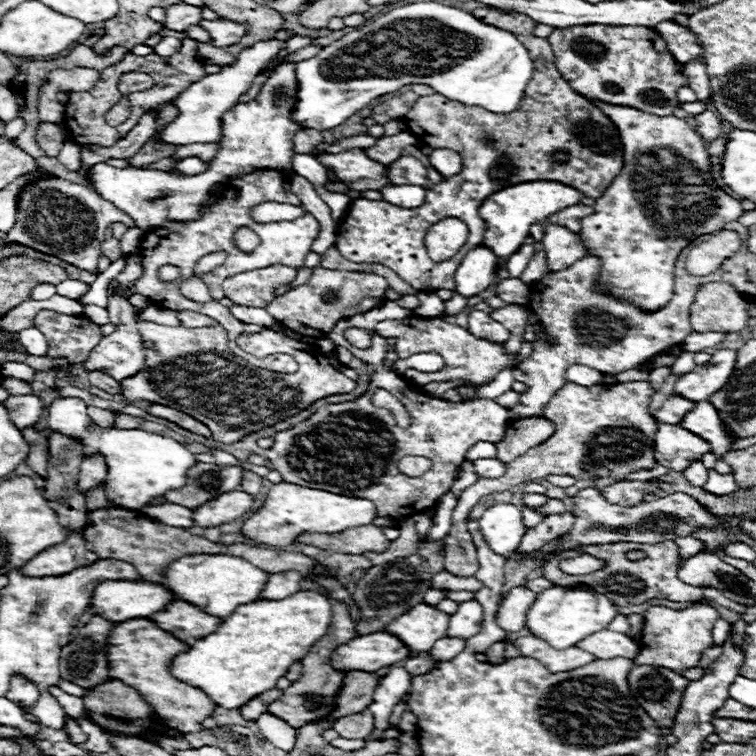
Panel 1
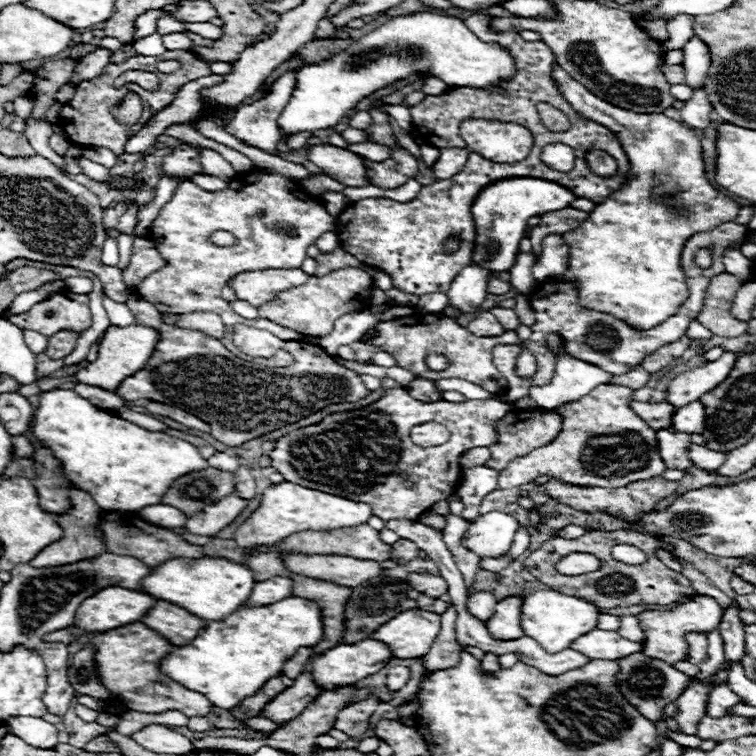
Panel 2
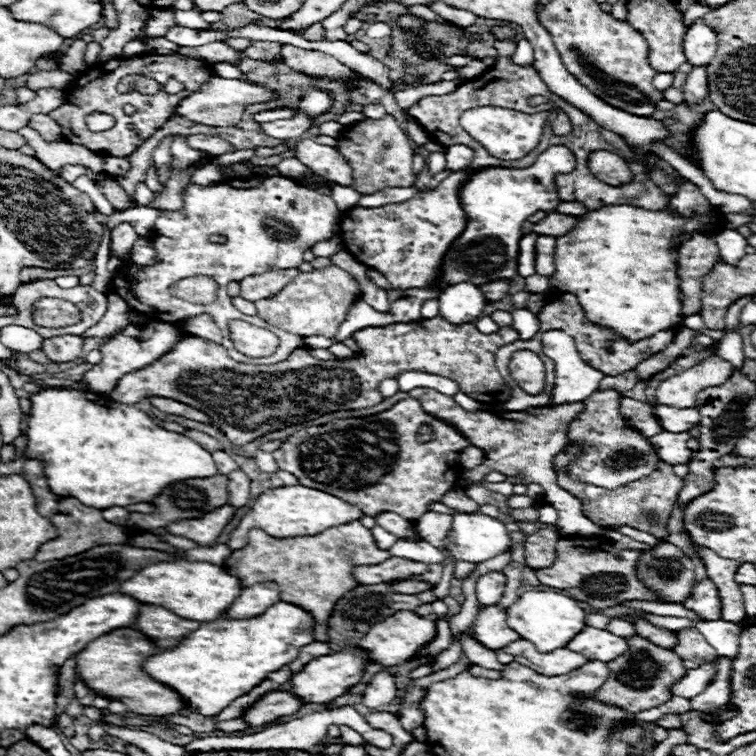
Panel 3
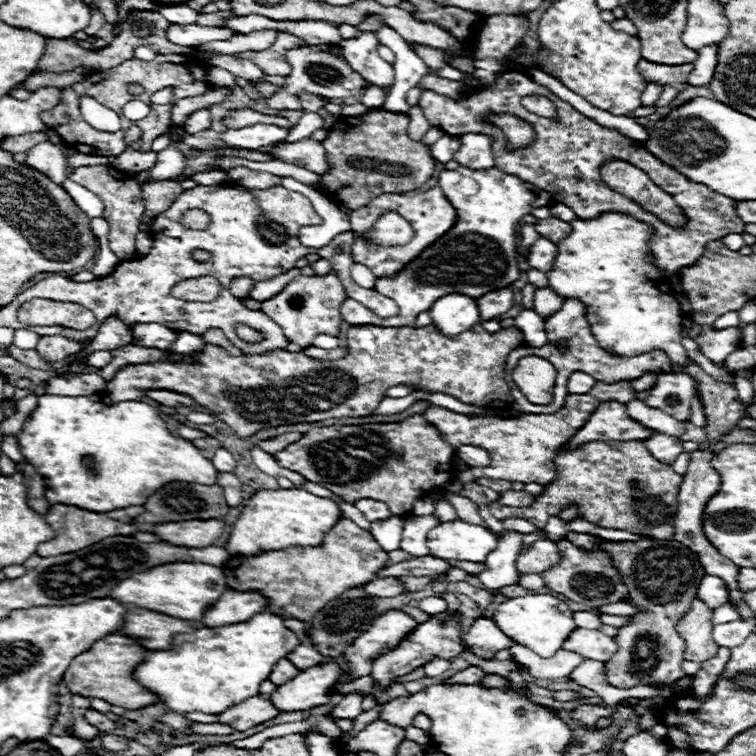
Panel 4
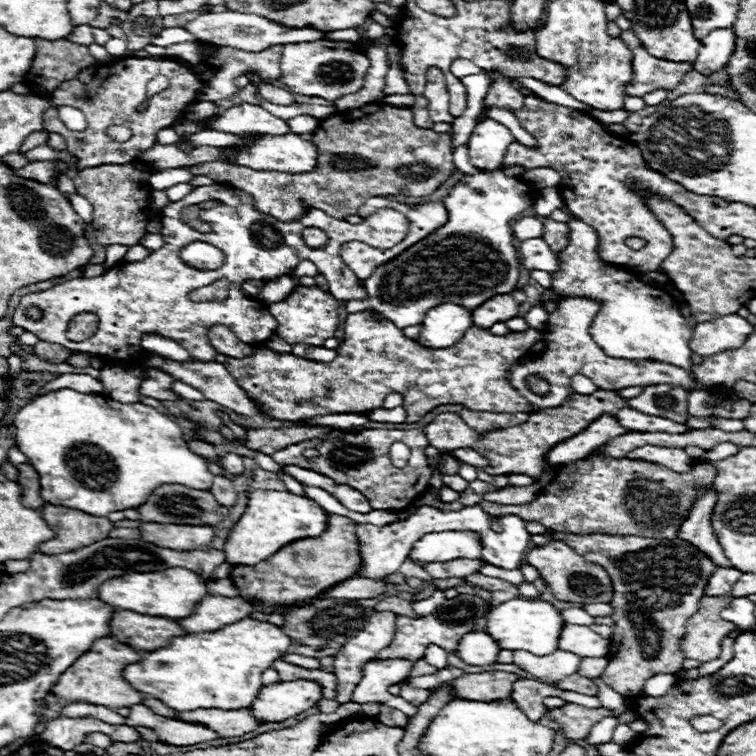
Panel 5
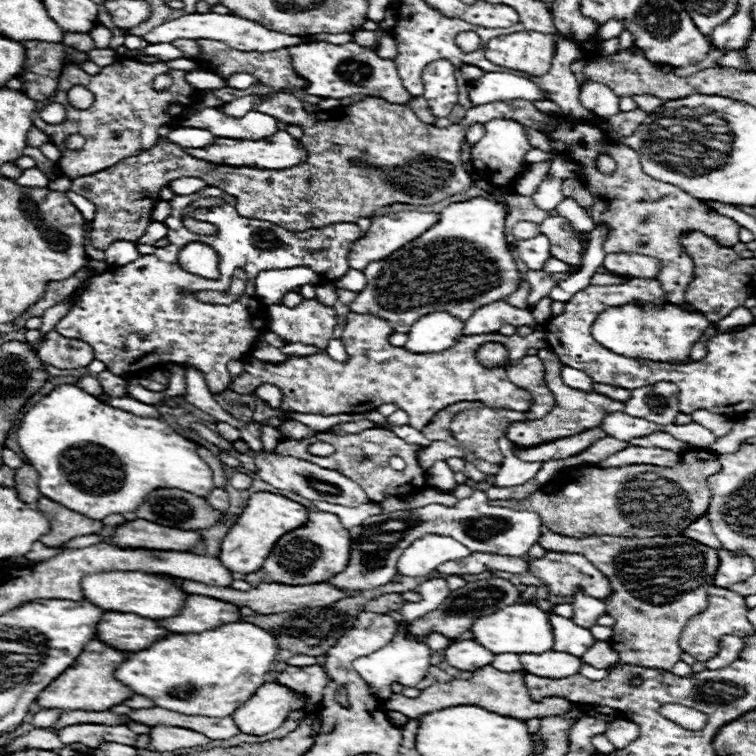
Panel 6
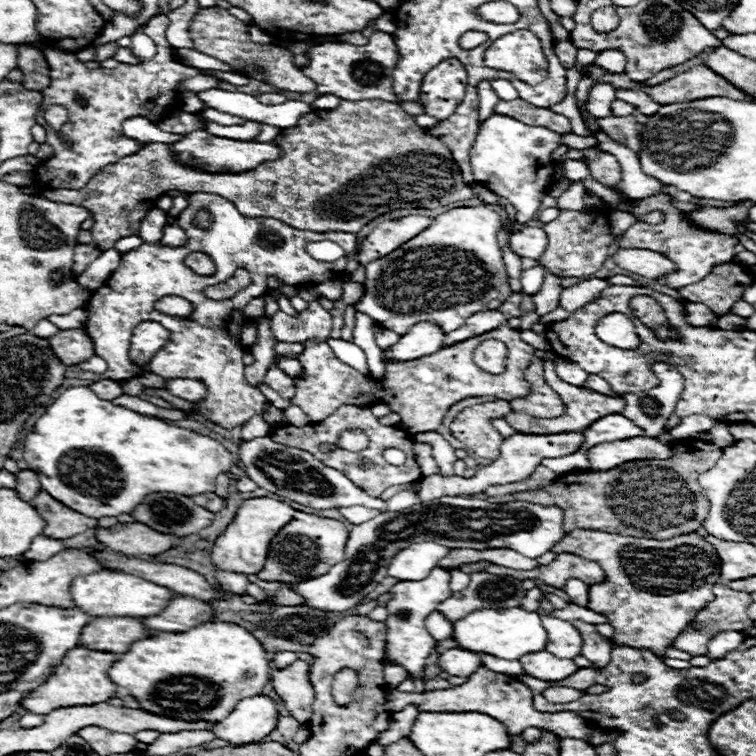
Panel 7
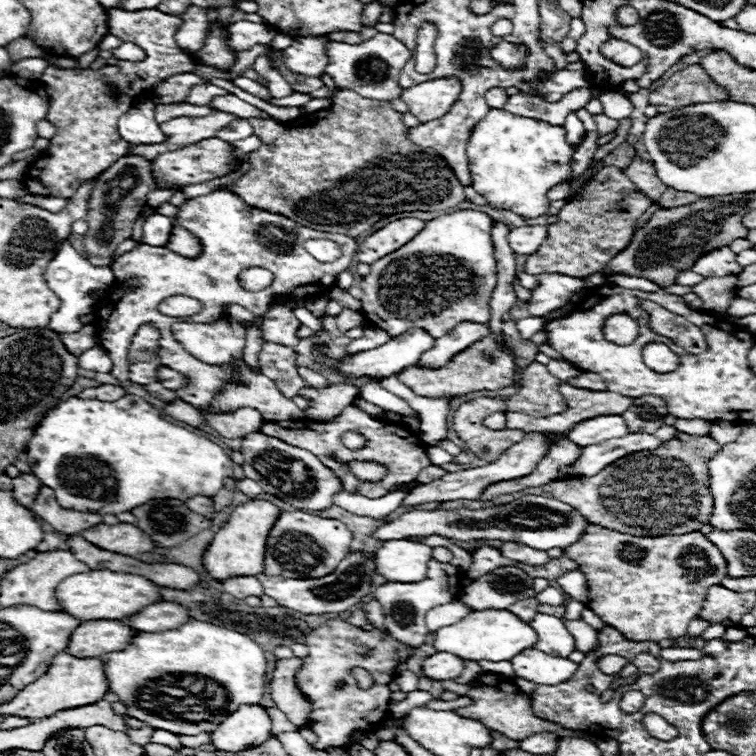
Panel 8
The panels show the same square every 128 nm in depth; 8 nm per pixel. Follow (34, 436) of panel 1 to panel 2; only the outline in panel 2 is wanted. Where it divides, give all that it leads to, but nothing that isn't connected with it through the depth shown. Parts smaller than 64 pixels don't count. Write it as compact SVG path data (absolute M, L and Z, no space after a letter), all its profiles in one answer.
M18 434L18 436L14 436L14 454L18 456L18 458L34 458L34 446L32 446L32 442L24 436L24 434Z

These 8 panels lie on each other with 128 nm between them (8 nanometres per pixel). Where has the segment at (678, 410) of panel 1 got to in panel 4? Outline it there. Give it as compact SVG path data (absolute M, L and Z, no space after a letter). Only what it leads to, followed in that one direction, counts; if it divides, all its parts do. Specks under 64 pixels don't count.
M610 400L610 404L602 404L602 408L590 416L582 432L578 432L578 436L574 436L574 440L570 440L566 446L576 448L578 444L590 440L646 440L646 436L652 434L654 430L642 428L642 424L626 416L626 404L614 404L614 400Z

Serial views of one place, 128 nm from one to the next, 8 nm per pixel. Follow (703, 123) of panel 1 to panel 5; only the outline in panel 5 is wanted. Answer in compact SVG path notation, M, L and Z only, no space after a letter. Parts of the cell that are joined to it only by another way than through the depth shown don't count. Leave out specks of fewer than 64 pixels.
M722 28L710 32L702 40L702 48L698 54L698 60L694 60L694 70L700 74L712 74L726 66L730 54L734 50L734 30Z

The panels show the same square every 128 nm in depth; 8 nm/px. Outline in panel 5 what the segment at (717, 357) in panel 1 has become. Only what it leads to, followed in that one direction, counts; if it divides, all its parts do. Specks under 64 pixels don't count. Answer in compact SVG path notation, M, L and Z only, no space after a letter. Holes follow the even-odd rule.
M728 314L710 322L702 322L694 328L690 346L704 356L712 356L730 348L738 348L744 344L746 336L750 336L752 326L746 318L736 314ZM672 384L646 386L640 396L628 400L628 406L640 412L650 412L652 416L678 420L682 424L688 416L688 390Z

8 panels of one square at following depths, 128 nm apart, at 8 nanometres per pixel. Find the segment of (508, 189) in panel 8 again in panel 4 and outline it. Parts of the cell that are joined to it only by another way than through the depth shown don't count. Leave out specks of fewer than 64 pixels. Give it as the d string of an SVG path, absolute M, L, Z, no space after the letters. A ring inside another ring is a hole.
M466 134L460 138L460 148L454 154L454 160L468 168L490 168L494 166L492 150L490 150L490 138L482 134ZM528 224L520 230L520 248L518 248L518 254L522 258L526 258L526 252L530 250L530 244L537 240L540 237L540 234L534 230L534 224Z

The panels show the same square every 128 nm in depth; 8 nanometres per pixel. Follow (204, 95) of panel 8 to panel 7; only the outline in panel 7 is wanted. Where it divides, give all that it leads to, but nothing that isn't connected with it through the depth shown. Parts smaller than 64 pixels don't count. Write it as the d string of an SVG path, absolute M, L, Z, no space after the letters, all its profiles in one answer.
M195 92L181 93L180 104L182 104L182 110L186 110L186 112L198 112L204 108L202 100L198 98L198 94Z

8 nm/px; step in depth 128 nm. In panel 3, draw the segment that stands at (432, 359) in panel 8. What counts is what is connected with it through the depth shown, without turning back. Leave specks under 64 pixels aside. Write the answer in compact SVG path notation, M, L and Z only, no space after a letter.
M492 280L490 284L482 284L480 290L488 302L494 302L494 300L500 300L508 294L508 282L506 280Z

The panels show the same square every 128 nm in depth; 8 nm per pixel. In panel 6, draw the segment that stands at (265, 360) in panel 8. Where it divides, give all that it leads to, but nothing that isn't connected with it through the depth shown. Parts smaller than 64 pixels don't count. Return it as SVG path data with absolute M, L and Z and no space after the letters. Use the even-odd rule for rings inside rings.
M296 342L296 344L284 344L284 346L282 346L282 352L284 352L286 356L310 356L310 354L318 352L318 348ZM264 384L264 386L260 386L254 394L256 394L256 398L264 400L270 408L278 408L278 406L280 406L280 396L282 396L282 392L280 392L276 386Z

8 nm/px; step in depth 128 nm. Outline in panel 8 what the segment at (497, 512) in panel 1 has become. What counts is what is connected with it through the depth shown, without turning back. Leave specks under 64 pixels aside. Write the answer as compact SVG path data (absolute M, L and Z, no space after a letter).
M390 540L374 550L376 572L388 582L424 580L430 558L432 546L410 540Z

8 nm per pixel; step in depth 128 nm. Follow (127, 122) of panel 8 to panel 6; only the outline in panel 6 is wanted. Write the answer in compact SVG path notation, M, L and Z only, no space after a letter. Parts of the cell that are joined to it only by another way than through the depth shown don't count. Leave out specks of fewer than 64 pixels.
M174 128L166 140L182 148L204 148L206 144L214 144L216 138L202 128Z

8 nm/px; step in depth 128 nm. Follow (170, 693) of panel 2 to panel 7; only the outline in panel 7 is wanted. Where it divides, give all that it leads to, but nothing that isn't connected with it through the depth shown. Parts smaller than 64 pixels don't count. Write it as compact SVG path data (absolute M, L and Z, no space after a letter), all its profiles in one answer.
M82 646L70 650L64 656L64 660L58 664L56 672L22 700L22 706L32 714L48 714L56 708L94 706L94 704L102 704L110 698L116 698L118 686L108 678L106 672L108 672L110 664L114 664L114 660L118 660L118 654L106 652L106 658L96 658L94 652L96 650L88 650Z

